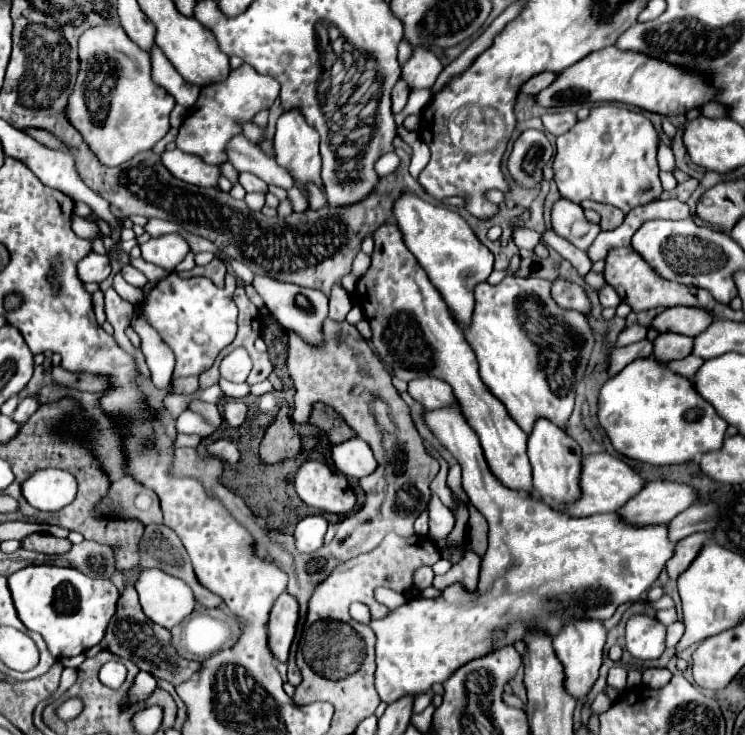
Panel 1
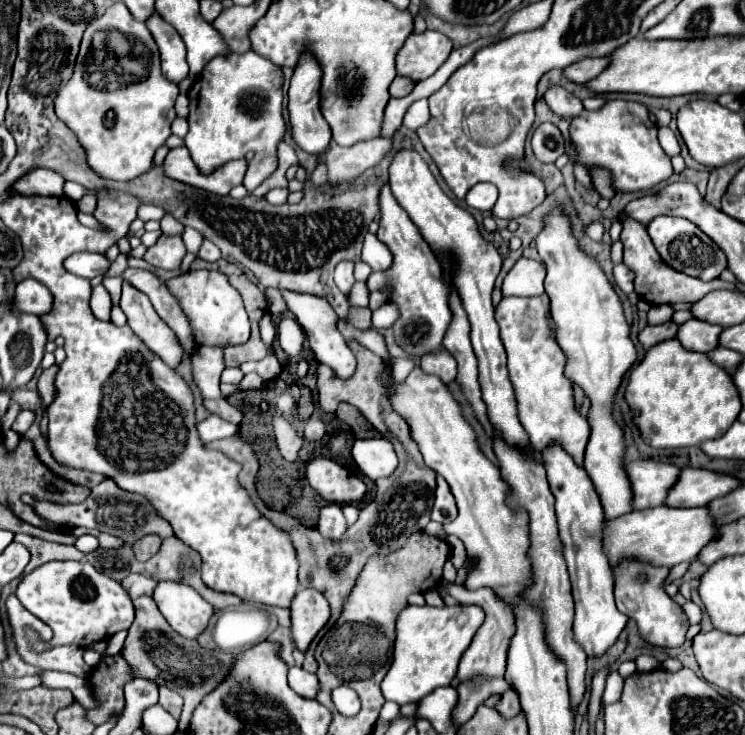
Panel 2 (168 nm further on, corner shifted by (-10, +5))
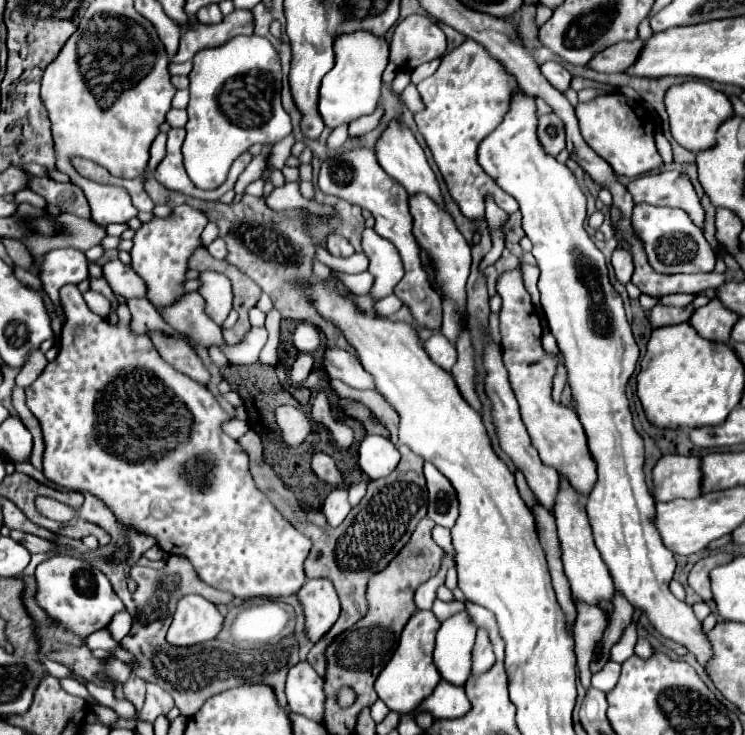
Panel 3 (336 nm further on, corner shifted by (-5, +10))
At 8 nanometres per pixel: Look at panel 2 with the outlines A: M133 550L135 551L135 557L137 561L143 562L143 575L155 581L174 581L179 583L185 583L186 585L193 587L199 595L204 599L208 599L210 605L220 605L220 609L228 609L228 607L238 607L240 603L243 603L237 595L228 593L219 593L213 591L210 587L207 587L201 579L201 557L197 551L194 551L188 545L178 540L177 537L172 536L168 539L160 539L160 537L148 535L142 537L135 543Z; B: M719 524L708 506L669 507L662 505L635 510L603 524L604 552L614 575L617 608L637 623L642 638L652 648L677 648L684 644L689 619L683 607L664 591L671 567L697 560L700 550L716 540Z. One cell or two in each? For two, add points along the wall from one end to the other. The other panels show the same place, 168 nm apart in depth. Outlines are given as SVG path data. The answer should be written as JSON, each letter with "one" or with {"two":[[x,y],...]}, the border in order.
{"A":{"two":[[163,540],[159,546],[159,551],[143,562]]},"B":{"two":[[612,565],[622,557],[636,557],[670,567]]}}

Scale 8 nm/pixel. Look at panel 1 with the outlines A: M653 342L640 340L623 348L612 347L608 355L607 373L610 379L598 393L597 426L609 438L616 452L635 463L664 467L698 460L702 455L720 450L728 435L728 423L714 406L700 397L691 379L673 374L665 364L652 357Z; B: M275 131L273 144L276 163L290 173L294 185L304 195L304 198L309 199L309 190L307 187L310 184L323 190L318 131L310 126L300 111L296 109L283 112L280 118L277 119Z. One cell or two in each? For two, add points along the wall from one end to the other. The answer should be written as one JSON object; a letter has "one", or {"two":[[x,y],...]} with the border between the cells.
{"A":{"two":[[651,357],[639,357],[610,377]]},"B":"one"}

